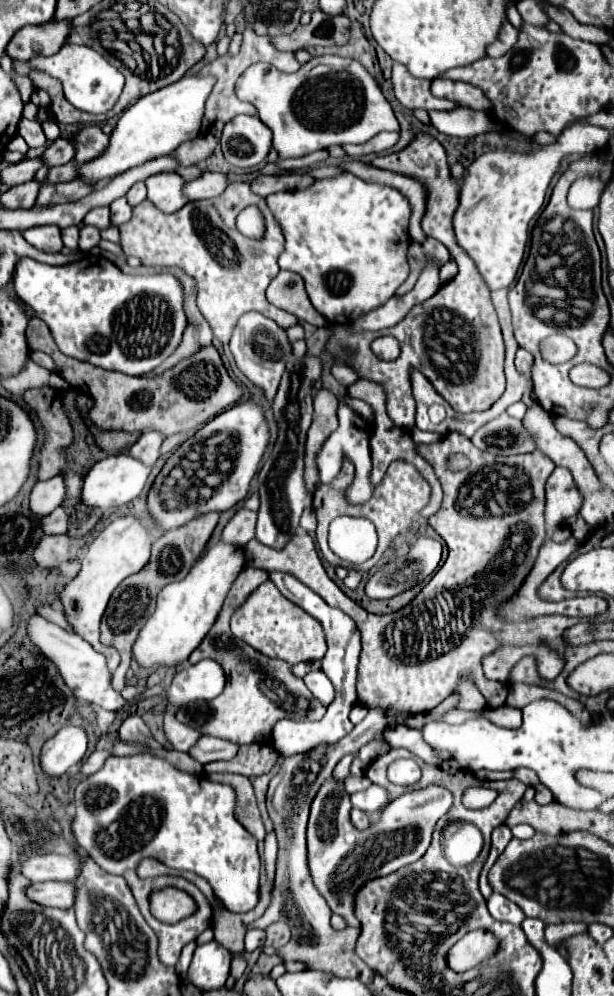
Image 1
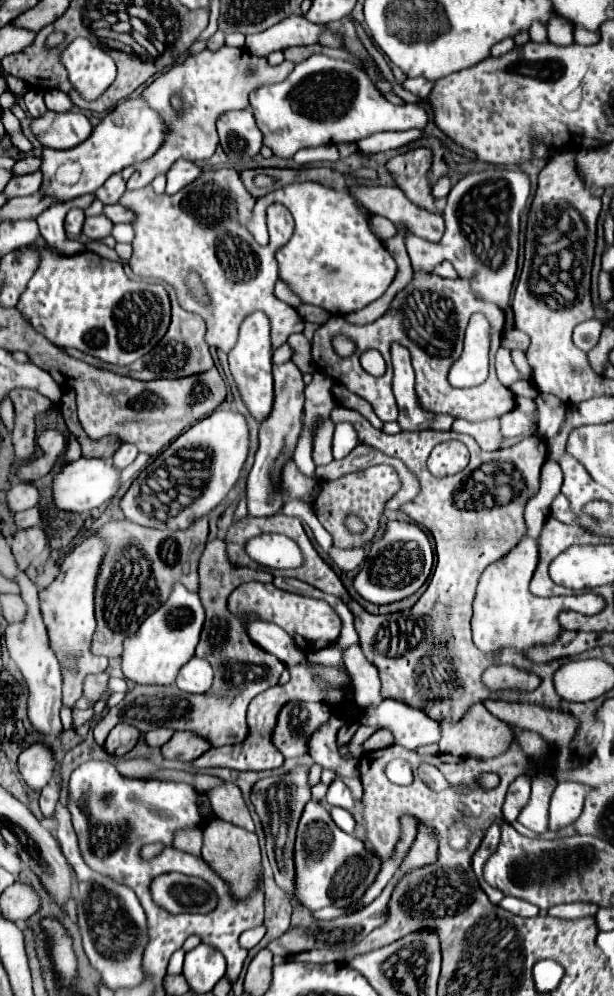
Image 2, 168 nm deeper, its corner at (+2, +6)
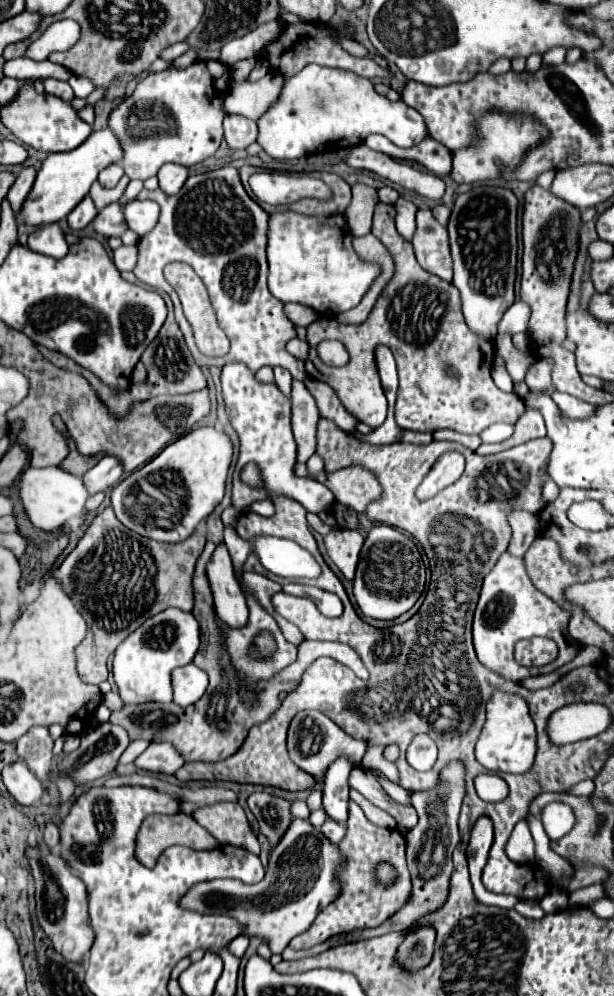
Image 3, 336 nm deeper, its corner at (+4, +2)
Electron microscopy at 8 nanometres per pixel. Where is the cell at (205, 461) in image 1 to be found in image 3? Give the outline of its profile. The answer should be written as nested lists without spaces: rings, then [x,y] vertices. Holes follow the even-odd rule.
[[[214,427],[190,431],[112,489],[112,509],[118,521],[154,541],[180,543],[188,539],[222,501],[232,453],[224,431]]]

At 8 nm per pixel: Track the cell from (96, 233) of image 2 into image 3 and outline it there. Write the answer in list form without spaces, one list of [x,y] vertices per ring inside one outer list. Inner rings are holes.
[[[110,203],[108,207],[104,207],[98,213],[98,217],[94,219],[94,229],[96,229],[96,233],[100,233],[104,237],[120,237],[128,229],[128,223],[122,213],[122,205]]]

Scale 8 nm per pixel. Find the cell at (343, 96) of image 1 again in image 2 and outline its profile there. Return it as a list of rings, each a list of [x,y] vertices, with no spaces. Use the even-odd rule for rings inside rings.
[[[314,53],[294,67],[294,71],[280,83],[262,85],[250,93],[250,109],[256,123],[264,135],[264,145],[268,145],[276,157],[290,159],[296,151],[304,147],[318,147],[330,143],[356,143],[378,131],[406,131],[424,129],[428,125],[428,111],[422,105],[394,105],[390,103],[370,81],[368,73],[350,61],[332,59],[322,53]]]

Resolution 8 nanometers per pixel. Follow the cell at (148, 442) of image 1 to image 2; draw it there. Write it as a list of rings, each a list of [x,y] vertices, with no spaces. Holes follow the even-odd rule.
[[[122,443],[122,447],[114,453],[112,459],[114,459],[116,467],[124,469],[124,467],[128,467],[136,457],[138,457],[138,447],[132,445],[132,443]]]

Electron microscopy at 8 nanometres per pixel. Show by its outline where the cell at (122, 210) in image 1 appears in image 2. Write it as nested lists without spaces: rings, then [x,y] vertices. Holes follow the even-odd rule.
[[[116,173],[116,175],[112,175],[94,195],[104,203],[104,205],[114,205],[114,203],[118,203],[120,201],[120,197],[124,195],[124,191],[126,191],[126,181],[122,179],[122,175],[120,173]]]

